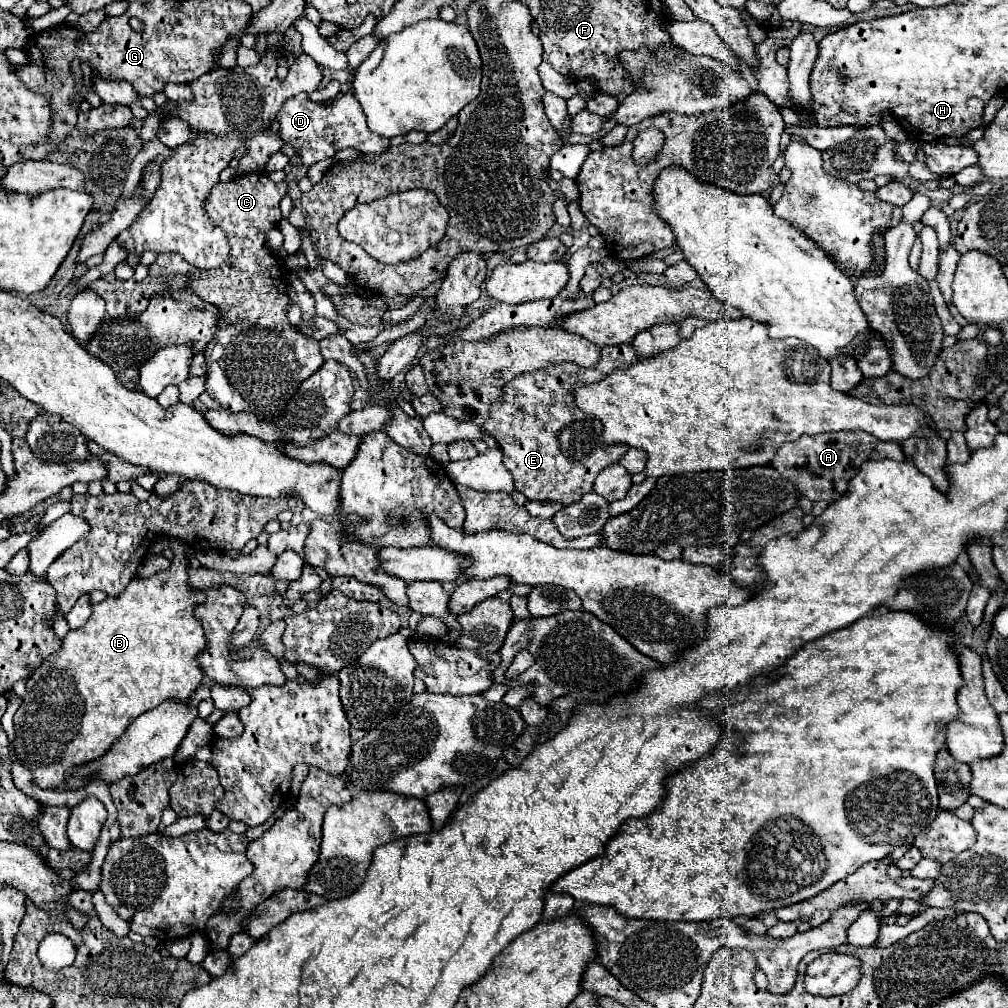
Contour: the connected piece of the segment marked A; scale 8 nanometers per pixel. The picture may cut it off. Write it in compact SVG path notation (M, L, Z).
M841 430L817 436L805 434L797 442L783 444L773 458L771 468L775 468L781 474L781 478L793 482L793 486L799 490L801 496L813 502L815 500L833 502L847 490L847 482L855 476L855 472L861 468L865 460L881 460L881 458L903 460L905 454L897 442L875 440L871 434L863 430Z

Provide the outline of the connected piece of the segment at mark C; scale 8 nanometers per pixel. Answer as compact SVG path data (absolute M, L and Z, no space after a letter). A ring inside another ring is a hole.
M253 172L245 176L237 176L235 180L227 184L215 184L211 188L211 194L205 200L205 210L209 212L209 218L227 232L227 240L231 246L231 252L227 256L227 262L223 266L217 266L215 272L197 270L195 266L189 266L185 258L179 258L179 254L163 252L157 254L155 262L149 266L151 278L175 278L175 276L189 276L187 290L195 292L205 302L219 308L219 334L207 344L203 350L205 362L207 362L207 376L205 376L205 390L225 408L231 412L251 412L261 420L275 420L279 418L291 396L295 394L297 386L311 376L319 366L323 364L323 356L319 352L319 342L313 338L307 338L297 326L293 326L287 320L287 310L291 306L291 298L287 298L287 280L283 280L283 264L279 258L275 258L269 248L265 246L267 232L273 230L281 220L279 202L287 194L287 184L275 184L265 172Z

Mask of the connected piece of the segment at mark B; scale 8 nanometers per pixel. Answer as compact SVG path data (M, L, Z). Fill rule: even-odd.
M175 536L165 538L174 552L171 568L151 578L135 578L121 596L95 604L87 624L69 630L61 648L31 674L27 682L27 702L19 706L13 718L15 740L11 746L21 766L31 772L35 786L51 790L79 790L87 786L87 776L73 776L73 768L101 758L143 712L157 708L173 696L191 696L201 684L203 672L195 656L205 648L205 636L193 616L193 608L203 602L205 596L187 586L187 558L183 554L187 544Z

